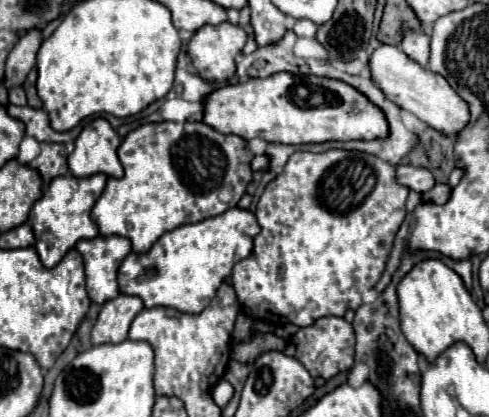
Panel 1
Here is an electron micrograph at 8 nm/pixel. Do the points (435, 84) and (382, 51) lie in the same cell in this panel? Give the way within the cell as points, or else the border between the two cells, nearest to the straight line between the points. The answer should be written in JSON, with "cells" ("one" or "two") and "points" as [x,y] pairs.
{"cells":"one","points":[[427,82]]}

